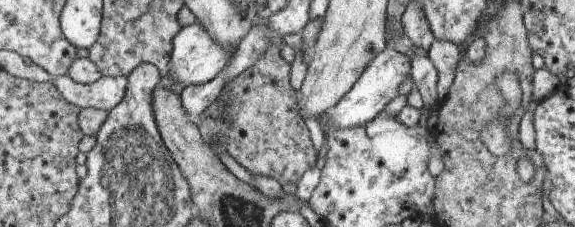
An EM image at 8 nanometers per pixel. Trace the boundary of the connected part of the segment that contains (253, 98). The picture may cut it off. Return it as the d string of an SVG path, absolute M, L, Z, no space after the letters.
M270 30L262 31L266 31L268 37L265 52L252 66L231 80L220 97L229 105L227 114L232 129L221 137L221 143L232 159L254 177L266 175L279 181L281 185L298 184L308 169L316 167L317 155L310 140L310 132L303 124L304 119L300 119L298 115L296 91L288 83L290 64L280 56L285 42L281 35L268 35Z

